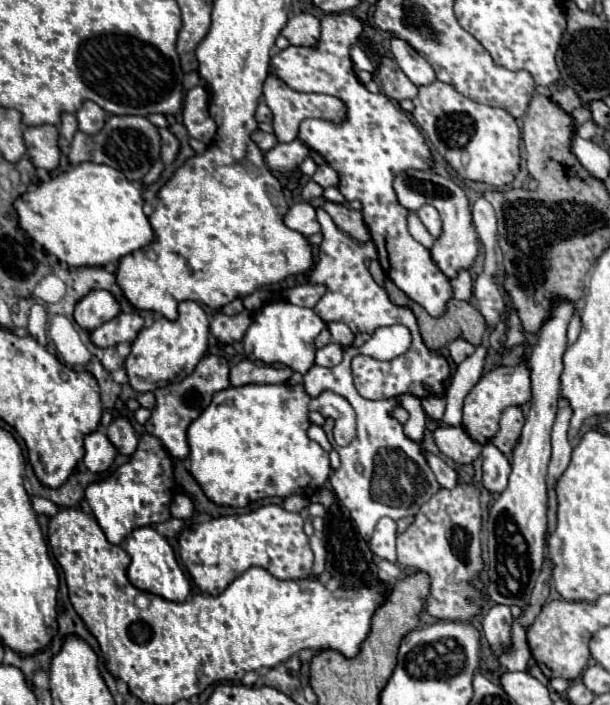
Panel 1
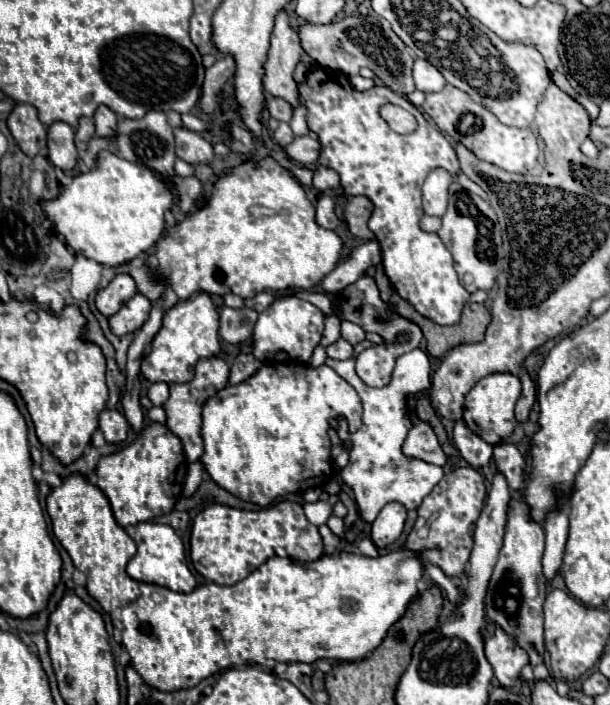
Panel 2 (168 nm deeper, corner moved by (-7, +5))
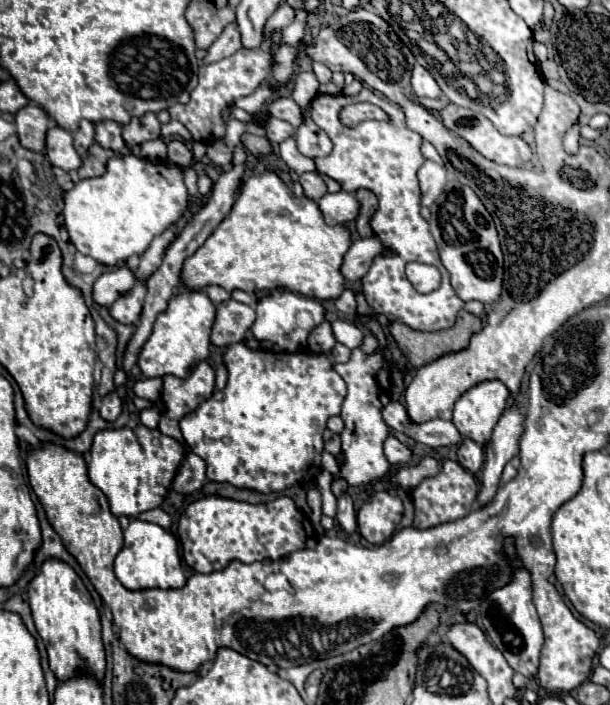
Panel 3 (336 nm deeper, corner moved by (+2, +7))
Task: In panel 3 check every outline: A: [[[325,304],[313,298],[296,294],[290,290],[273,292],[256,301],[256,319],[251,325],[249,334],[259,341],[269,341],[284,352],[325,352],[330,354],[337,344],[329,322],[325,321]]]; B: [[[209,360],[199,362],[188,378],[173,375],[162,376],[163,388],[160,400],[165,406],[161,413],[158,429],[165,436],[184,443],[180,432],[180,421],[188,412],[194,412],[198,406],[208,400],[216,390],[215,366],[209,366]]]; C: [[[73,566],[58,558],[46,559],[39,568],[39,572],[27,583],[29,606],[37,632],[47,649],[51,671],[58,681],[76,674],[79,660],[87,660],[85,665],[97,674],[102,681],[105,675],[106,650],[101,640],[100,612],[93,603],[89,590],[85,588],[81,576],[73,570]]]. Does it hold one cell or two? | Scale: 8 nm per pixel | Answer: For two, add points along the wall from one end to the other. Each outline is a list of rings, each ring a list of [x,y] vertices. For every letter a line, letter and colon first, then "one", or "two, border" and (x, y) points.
A: two, border (324, 321), (308, 334), (308, 350)
B: one
C: one

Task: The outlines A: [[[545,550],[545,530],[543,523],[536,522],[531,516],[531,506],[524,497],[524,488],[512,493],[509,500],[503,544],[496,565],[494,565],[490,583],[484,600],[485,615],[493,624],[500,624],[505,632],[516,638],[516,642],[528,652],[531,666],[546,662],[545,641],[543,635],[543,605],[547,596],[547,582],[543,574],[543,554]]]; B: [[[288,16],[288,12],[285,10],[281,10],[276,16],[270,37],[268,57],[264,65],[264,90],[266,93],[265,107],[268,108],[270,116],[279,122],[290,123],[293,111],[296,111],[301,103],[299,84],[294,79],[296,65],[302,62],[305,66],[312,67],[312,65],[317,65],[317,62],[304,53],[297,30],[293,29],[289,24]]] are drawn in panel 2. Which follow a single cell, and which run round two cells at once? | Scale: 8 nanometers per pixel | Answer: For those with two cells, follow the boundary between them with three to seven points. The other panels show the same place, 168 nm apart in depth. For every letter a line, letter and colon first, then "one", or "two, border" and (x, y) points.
A: one
B: two, border (266, 94), (270, 93), (281, 97), (293, 110)

